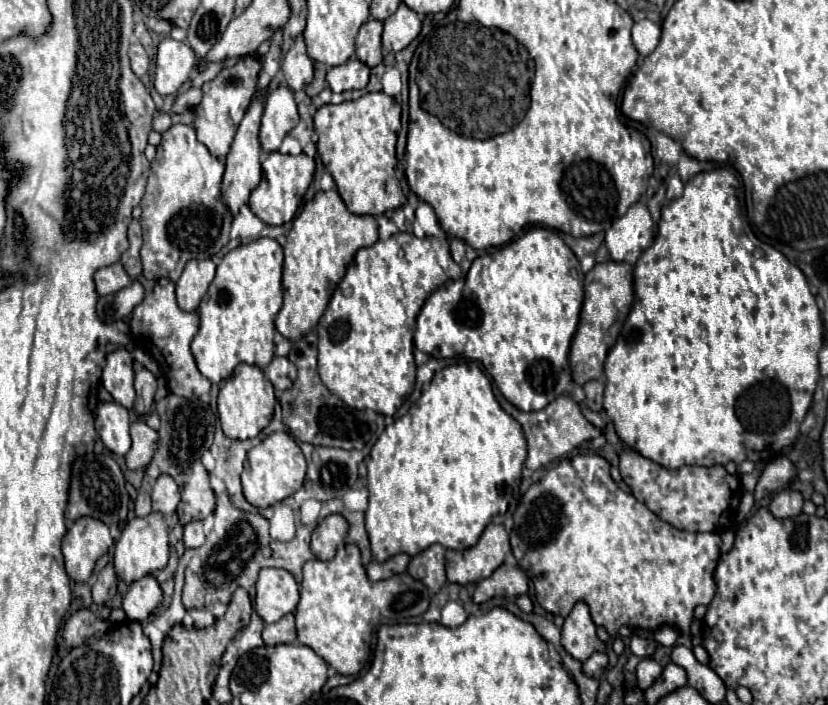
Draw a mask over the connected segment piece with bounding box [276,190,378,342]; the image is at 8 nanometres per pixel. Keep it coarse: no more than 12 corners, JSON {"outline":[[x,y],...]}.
{"outline":[[336,190],[292,220],[276,330],[296,342],[324,314],[374,216]]}

